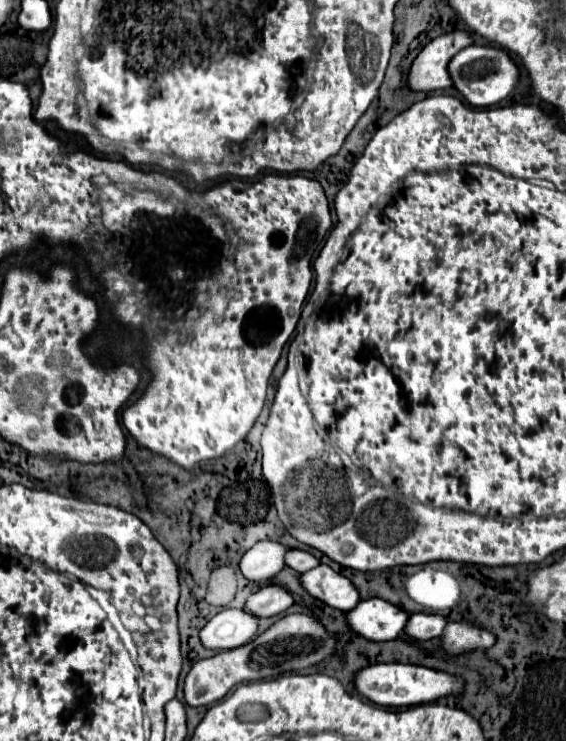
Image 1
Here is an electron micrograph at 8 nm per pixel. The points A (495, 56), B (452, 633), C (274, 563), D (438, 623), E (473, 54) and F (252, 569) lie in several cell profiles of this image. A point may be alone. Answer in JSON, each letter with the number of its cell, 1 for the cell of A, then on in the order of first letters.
{"A":1,"B":2,"C":3,"D":4,"E":1,"F":3}

